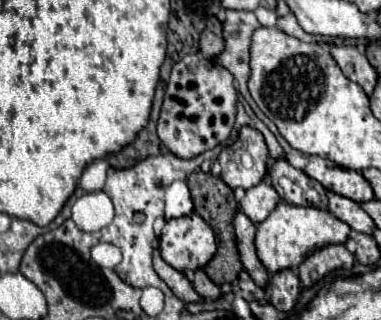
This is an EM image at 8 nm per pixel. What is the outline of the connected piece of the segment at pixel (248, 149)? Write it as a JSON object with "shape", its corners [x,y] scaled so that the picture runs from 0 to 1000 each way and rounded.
{"shape":[[[635,397],[619,447],[577,472],[572,509],[583,516],[583,559],[598,584],[656,591],[698,547],[703,466],[682,409]]]}

